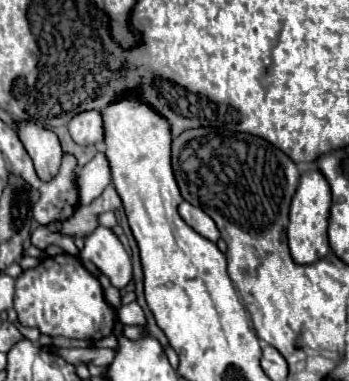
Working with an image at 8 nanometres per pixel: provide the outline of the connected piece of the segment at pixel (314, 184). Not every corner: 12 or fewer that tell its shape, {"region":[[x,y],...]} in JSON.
{"region":[[316,168],[306,170],[286,230],[296,264],[330,254],[332,194]]}

